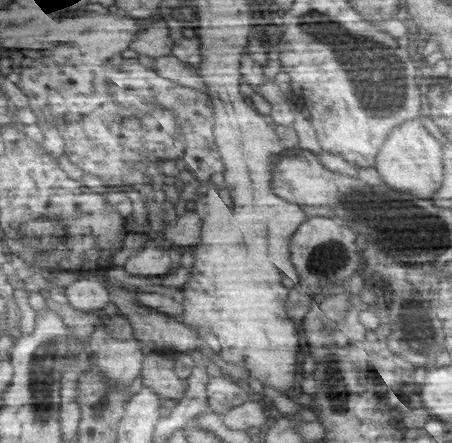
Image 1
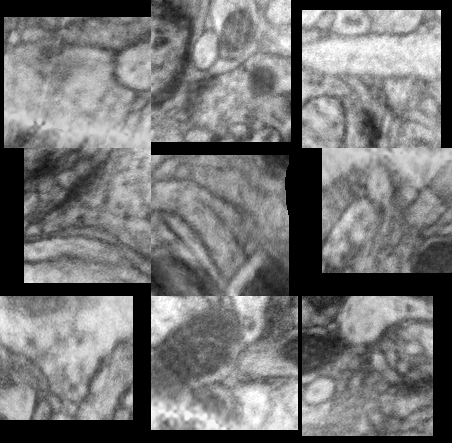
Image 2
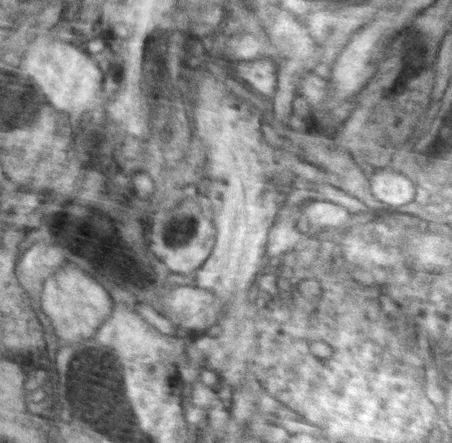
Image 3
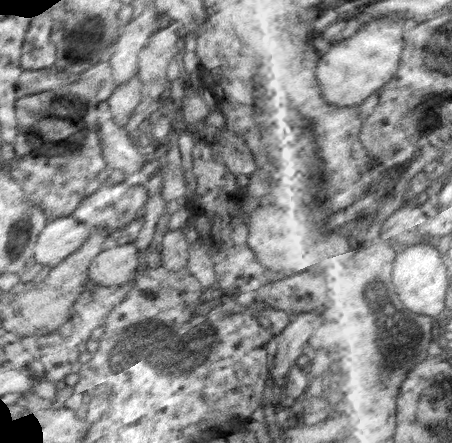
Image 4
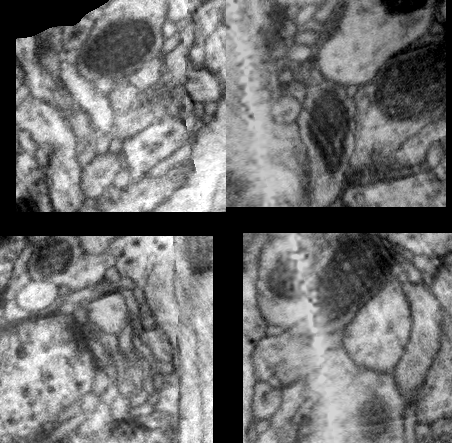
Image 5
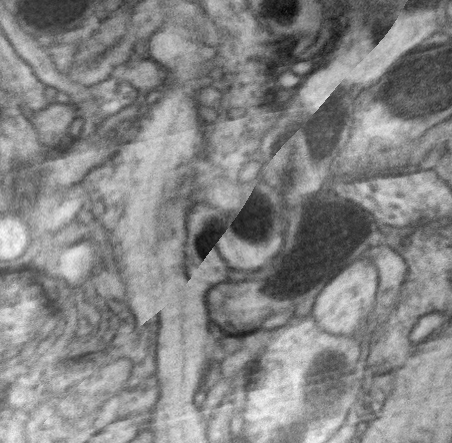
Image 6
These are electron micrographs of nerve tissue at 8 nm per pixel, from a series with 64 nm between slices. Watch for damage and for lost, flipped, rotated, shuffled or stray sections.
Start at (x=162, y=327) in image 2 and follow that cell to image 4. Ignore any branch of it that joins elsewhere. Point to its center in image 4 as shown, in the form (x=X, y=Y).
(x=421, y=280)

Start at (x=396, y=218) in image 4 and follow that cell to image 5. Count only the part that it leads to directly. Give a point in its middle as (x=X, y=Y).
(x=427, y=309)

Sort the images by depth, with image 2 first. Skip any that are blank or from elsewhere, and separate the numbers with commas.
2, 5, 6, 1, 3, 4

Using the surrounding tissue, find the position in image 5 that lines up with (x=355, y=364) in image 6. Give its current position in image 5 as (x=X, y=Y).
(x=404, y=409)

